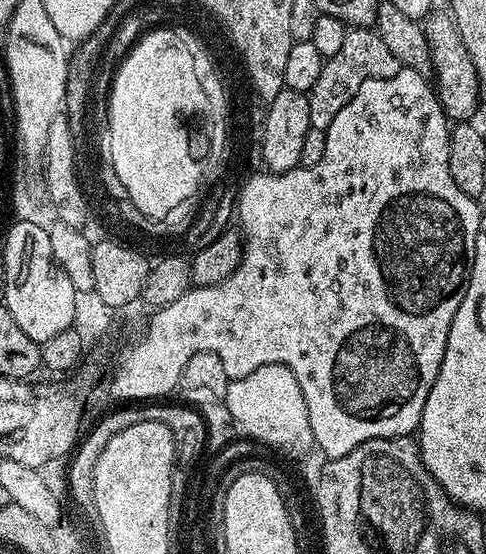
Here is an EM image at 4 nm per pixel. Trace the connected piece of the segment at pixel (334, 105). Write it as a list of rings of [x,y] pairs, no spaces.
[[[354,28],[347,31],[344,38],[344,46],[340,46],[337,54],[325,57],[320,78],[316,78],[316,86],[308,93],[310,101],[308,102],[308,118],[310,127],[325,132],[332,118],[352,102],[356,90],[364,86],[364,82],[369,80],[379,80],[380,78],[392,78],[402,68],[402,64],[384,46],[384,42],[378,36],[377,31],[370,28]]]

